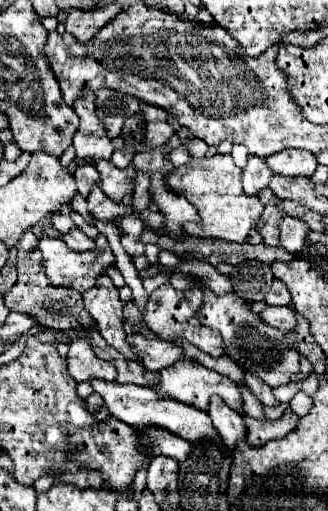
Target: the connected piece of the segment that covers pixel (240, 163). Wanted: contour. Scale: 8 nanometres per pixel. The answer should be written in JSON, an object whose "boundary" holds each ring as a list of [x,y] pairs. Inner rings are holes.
{"boundary":[[[233,145],[233,149],[231,149],[231,157],[233,157],[235,165],[237,165],[239,169],[243,169],[243,167],[247,165],[247,157],[249,157],[249,153],[247,153],[247,149],[245,149],[243,145]]]}

